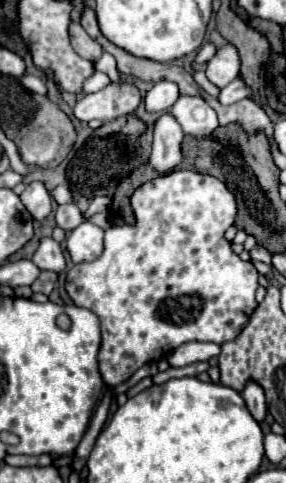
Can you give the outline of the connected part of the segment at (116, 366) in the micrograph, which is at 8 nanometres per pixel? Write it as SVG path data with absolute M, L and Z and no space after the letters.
M172 170L168 174L160 174L156 176L154 180L150 182L144 182L142 186L138 186L130 198L130 204L132 204L132 210L134 210L134 218L136 222L134 224L122 224L111 225L106 230L106 238L104 238L104 252L98 260L94 262L82 262L82 264L76 264L72 270L68 270L66 274L66 292L68 296L72 298L72 302L80 308L88 308L92 310L98 320L100 320L100 332L102 332L102 344L100 344L100 352L98 352L98 366L100 366L100 374L102 374L102 380L108 388L112 386L118 386L126 380L130 380L130 376L142 368L144 364L148 362L158 362L160 358L164 358L170 350L178 348L180 344L184 342L216 342L216 344L222 344L226 340L234 340L238 336L238 332L242 330L242 326L248 322L248 318L252 316L254 308L256 308L256 300L254 300L254 294L256 294L256 288L260 286L258 284L258 270L254 268L254 264L250 260L242 260L234 250L232 250L232 244L224 238L224 232L230 228L230 224L234 222L234 216L236 216L236 200L234 200L234 194L220 182L216 180L214 176L208 176L208 174L200 174L196 170Z

